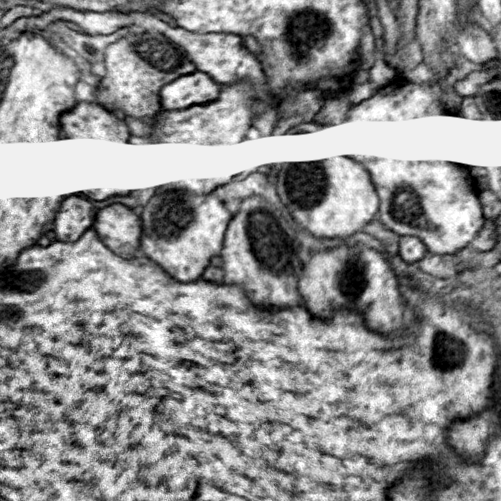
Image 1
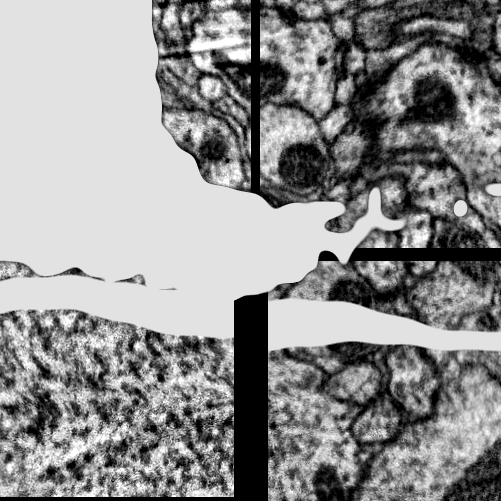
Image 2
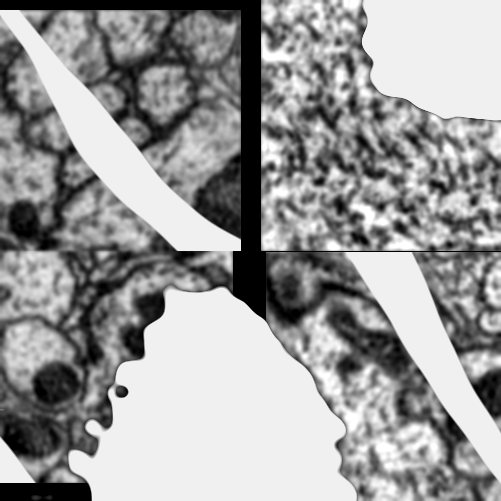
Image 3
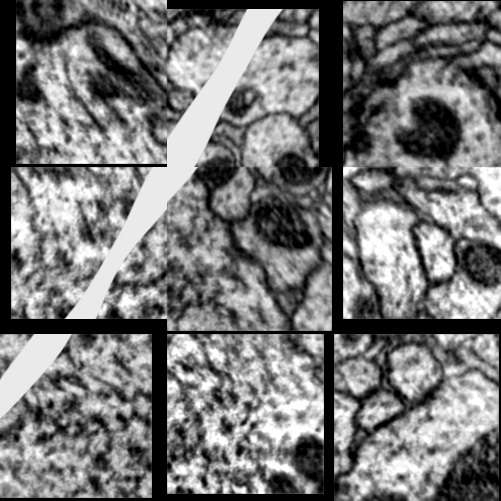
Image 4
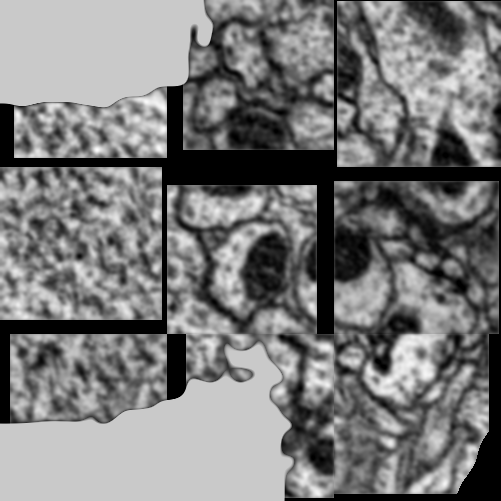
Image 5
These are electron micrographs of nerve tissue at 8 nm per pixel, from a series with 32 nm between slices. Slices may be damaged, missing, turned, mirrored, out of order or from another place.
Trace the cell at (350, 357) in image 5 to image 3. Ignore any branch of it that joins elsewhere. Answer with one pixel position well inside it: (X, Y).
(494, 323)

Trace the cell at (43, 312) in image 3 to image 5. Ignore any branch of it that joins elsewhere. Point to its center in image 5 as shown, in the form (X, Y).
(399, 368)

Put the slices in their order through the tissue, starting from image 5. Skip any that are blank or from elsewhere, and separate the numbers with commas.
5, 2, 1, 4, 3

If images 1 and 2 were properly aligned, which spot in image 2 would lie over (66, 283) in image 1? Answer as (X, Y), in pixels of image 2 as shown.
(312, 446)

